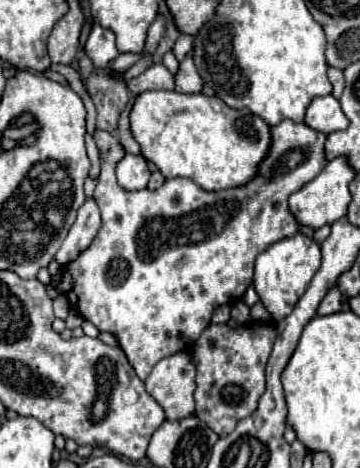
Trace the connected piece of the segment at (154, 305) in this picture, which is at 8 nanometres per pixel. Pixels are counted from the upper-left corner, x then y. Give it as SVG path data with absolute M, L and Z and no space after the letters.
M280 122L272 128L270 156L260 164L258 176L246 186L220 192L206 192L188 178L166 180L158 190L144 188L138 192L124 192L114 176L114 166L124 156L118 138L110 132L96 130L94 140L102 152L102 172L94 190L102 226L92 244L74 262L64 266L60 288L54 290L48 286L48 294L52 298L64 294L98 330L114 334L138 378L146 380L158 360L182 352L196 342L220 304L234 304L244 296L252 284L258 252L264 252L280 238L300 232L300 224L290 212L288 198L328 164L324 154L326 134L316 132L306 124Z

